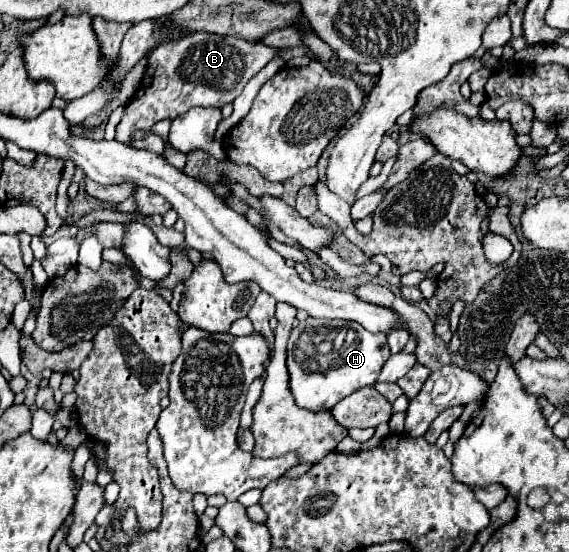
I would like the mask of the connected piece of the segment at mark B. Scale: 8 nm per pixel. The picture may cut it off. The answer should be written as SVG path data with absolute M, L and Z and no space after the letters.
M193 32L177 42L169 42L169 44L155 48L149 54L149 66L147 66L145 78L139 90L125 106L125 114L117 126L117 140L131 142L133 130L151 130L155 122L165 120L165 118L173 120L193 106L223 108L225 104L233 104L233 100L243 92L245 84L275 56L279 56L279 50L263 46L261 42L243 42L243 38L219 36L219 34L209 34L209 32Z

